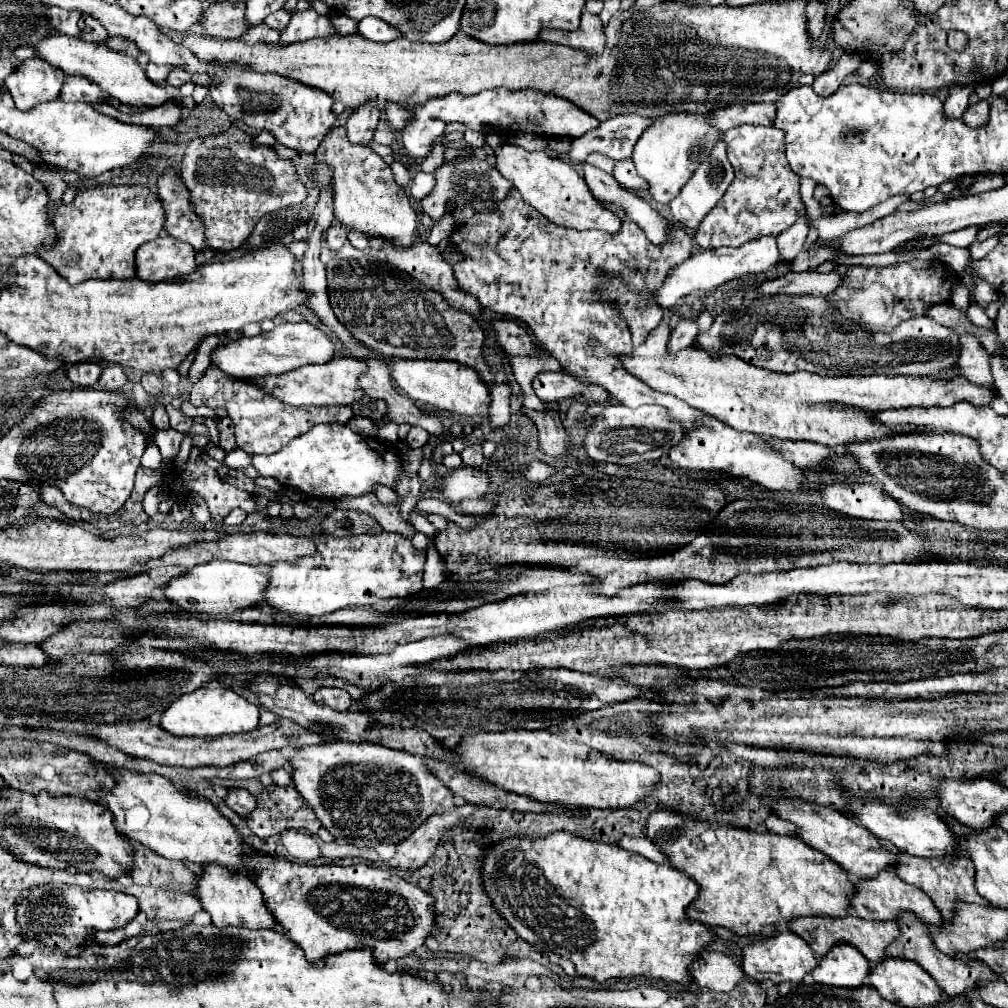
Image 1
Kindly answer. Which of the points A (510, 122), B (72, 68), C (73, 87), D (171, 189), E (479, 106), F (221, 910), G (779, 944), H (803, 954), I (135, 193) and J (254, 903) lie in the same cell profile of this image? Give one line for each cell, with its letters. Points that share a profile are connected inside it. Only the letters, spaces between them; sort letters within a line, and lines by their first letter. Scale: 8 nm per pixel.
A E
B
C
D
F J
G H
I

